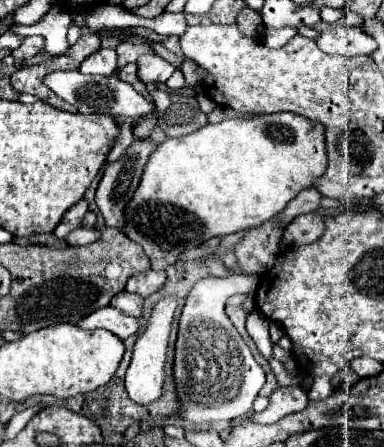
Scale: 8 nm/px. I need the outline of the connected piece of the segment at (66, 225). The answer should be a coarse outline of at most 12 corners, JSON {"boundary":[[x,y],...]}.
{"boundary":[[86,200],[78,202],[62,216],[54,234],[64,238],[80,226],[88,212]]}

